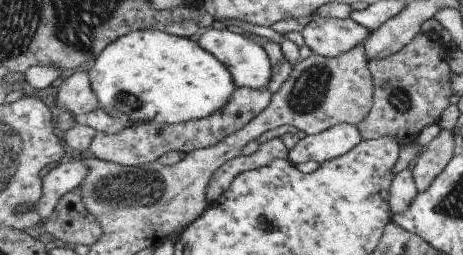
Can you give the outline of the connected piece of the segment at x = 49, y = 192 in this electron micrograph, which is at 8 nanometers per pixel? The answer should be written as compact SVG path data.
M65 161L55 165L41 179L41 199L35 205L35 211L39 215L41 222L51 216L57 201L65 193L76 190L81 181L85 181L87 175L87 165L81 161Z

